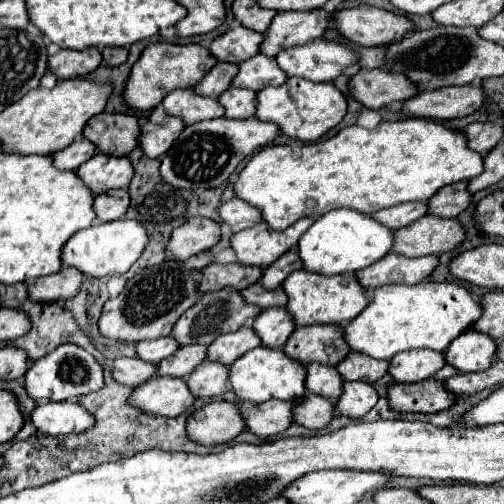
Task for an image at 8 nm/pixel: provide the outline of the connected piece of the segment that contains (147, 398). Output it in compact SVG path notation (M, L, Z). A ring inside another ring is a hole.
M157 378L139 384L131 392L129 404L147 412L151 416L179 416L189 410L195 402L195 396L189 392L187 384L181 378Z

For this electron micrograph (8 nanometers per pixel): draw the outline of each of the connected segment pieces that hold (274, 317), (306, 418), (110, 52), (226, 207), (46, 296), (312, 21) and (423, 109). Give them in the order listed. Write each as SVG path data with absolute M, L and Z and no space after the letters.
M271 308L271 310L263 310L255 318L253 330L261 338L263 346L281 350L287 338L291 336L291 332L295 330L295 324L285 308Z
M309 394L293 408L293 422L305 426L307 430L319 430L331 422L333 410L333 402L325 400L323 396Z
M103 48L101 54L107 66L121 66L127 60L127 48Z
M233 198L225 204L221 204L219 206L219 216L225 224L231 226L233 232L241 232L241 230L251 228L251 226L261 222L259 210L255 210L253 206L249 206L247 202L243 202L239 198Z
M61 268L59 272L37 278L33 284L29 284L29 298L35 302L47 302L47 304L65 302L69 296L75 296L79 292L81 278L83 276L75 272L75 268Z
M327 10L281 12L273 18L271 26L267 28L259 52L275 58L283 48L293 48L319 38L327 26L329 26Z
M449 86L431 92L419 92L403 102L401 114L409 118L451 120L473 114L481 108L485 96L479 86Z

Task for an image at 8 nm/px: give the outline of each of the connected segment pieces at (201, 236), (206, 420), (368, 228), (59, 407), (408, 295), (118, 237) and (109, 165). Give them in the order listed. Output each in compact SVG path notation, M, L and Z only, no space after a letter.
M191 218L171 234L165 248L167 260L187 260L219 242L219 224L209 218Z
M209 402L187 418L187 436L203 446L217 446L243 432L241 412L231 402Z
M339 208L327 212L327 216L317 218L311 228L299 238L299 258L307 272L319 276L337 276L347 272L357 272L377 262L389 254L393 246L393 232L383 224L375 222L367 214L351 212L349 208Z
M47 402L31 412L31 422L39 434L65 436L93 426L93 416L77 402Z
M387 284L373 290L373 298L363 308L363 312L343 328L343 338L353 352L363 352L377 360L391 360L391 356L395 356L397 352L413 350L415 344L427 344L429 350L443 352L479 316L479 302L457 284Z
M115 220L89 226L73 234L61 250L63 266L75 266L87 278L105 278L113 274L125 274L131 264L139 258L147 244L145 228L135 220Z
M95 154L77 168L77 176L97 196L115 188L127 188L133 178L133 166L125 156L115 158Z

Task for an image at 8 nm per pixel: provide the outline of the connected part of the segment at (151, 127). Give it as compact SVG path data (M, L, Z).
M165 116L165 120L159 126L147 122L141 126L141 134L137 138L139 148L143 148L145 156L159 158L171 148L171 144L177 140L183 128L185 128L183 120L175 116Z

